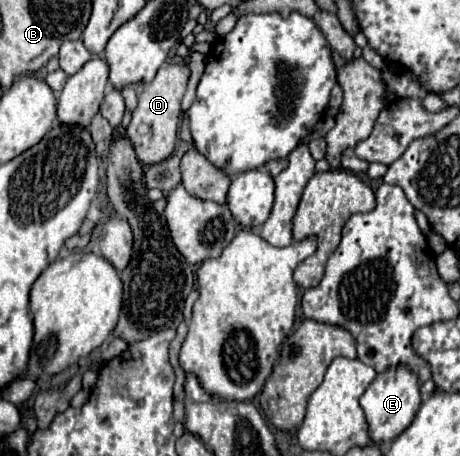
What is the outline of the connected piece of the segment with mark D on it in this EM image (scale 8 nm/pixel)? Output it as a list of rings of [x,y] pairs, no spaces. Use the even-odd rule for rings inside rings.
[[[164,64],[156,78],[148,84],[138,86],[138,106],[132,114],[132,122],[128,128],[128,138],[134,144],[134,150],[138,154],[138,160],[146,166],[158,164],[166,160],[174,146],[178,136],[178,124],[180,124],[180,100],[184,96],[186,84],[190,78],[190,68],[186,64]]]

